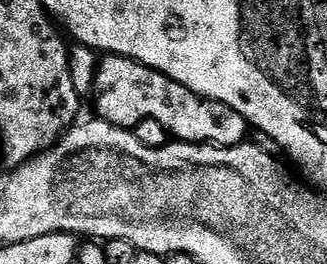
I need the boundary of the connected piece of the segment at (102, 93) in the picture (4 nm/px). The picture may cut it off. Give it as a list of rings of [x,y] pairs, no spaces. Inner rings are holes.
[[[104,54],[95,74],[94,114],[115,127],[133,129],[141,121],[152,119],[167,130],[168,136],[184,143],[209,143],[212,147],[237,147],[248,138],[249,124],[237,109],[185,89],[168,75],[126,59],[123,55]]]

